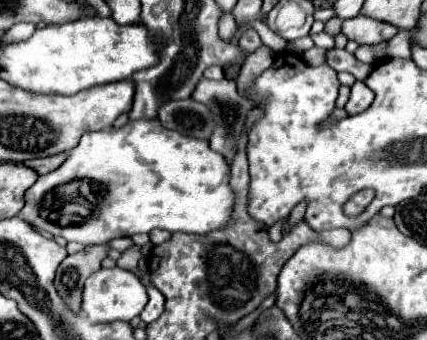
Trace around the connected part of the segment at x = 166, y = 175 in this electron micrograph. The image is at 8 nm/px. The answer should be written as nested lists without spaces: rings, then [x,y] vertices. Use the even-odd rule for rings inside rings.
[[[141,118],[131,120],[121,128],[111,126],[83,134],[81,142],[69,152],[63,166],[51,174],[39,176],[39,180],[25,192],[25,206],[19,212],[19,218],[37,230],[63,236],[67,242],[71,240],[89,246],[107,244],[121,236],[151,232],[153,228],[207,234],[229,222],[231,206],[233,192],[229,188],[229,164],[221,154],[209,148],[209,142],[187,138],[177,130],[167,130],[157,122],[157,118]],[[77,180],[85,180],[85,192],[83,186],[75,186]]]

